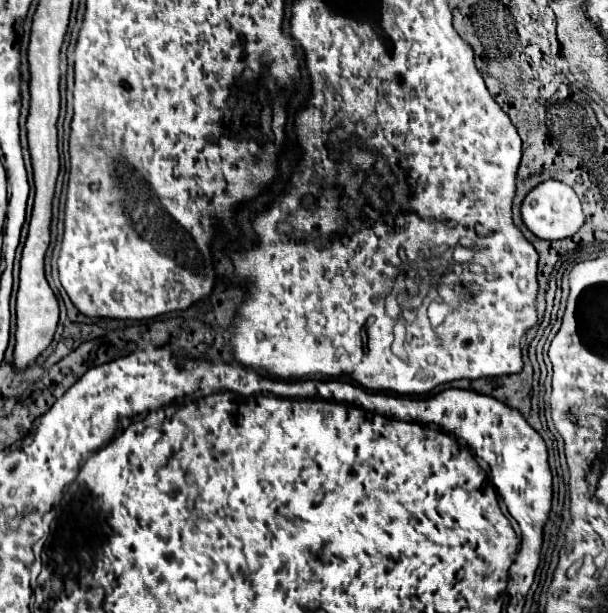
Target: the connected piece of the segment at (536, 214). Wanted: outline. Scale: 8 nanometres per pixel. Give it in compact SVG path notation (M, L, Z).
M543 181L539 187L535 187L533 191L527 193L527 197L521 203L521 219L525 223L525 227L539 239L565 239L575 235L581 225L585 223L585 215L581 211L581 203L575 195L575 191L561 183L561 181Z

